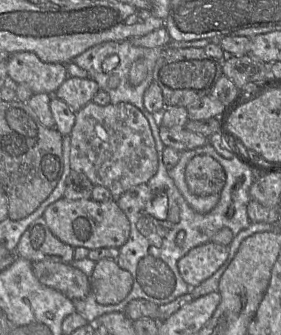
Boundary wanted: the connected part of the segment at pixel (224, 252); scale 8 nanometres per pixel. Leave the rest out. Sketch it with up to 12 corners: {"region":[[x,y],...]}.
{"region":[[207,242],[180,258],[195,288],[226,262],[228,246]]}

